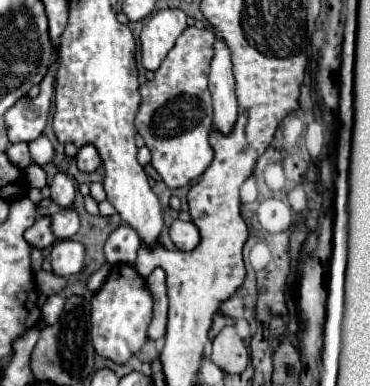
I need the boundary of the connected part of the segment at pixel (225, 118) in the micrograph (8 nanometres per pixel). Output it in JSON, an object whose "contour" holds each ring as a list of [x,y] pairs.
{"contour":[[[220,40],[214,42],[214,58],[212,58],[212,70],[208,80],[210,80],[212,102],[214,102],[214,128],[222,134],[230,134],[238,118],[236,80],[232,74],[230,52]]]}

